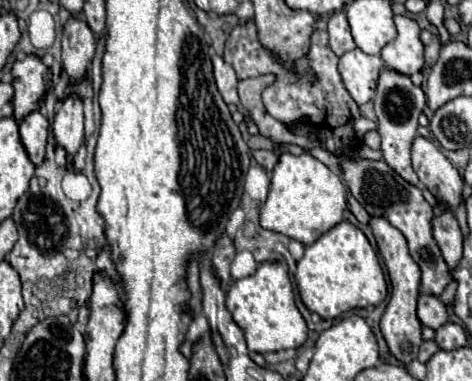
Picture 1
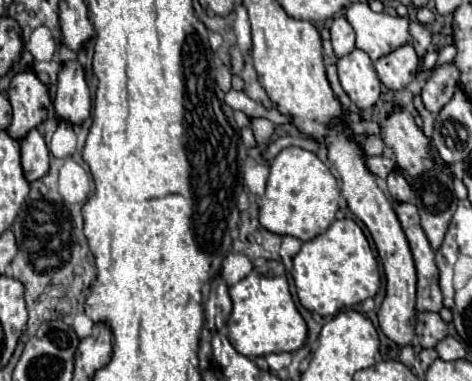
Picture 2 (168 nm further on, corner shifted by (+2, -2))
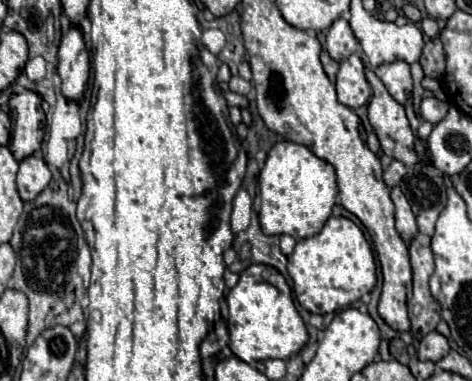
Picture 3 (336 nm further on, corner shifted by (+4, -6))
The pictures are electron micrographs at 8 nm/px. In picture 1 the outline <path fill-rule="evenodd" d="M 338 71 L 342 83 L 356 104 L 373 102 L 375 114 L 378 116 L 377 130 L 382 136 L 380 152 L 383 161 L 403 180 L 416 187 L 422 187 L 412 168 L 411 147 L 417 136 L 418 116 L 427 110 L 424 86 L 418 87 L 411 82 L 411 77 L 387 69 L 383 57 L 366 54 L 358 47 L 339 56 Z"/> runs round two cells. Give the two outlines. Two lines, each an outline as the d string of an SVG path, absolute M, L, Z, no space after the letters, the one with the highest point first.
M358 47L339 56L338 71L342 83L359 105L373 101L385 68L383 57L366 54Z
M385 68L381 72L372 102L374 111L376 111L375 114L378 116L377 130L382 136L380 152L382 152L383 161L403 180L416 187L422 187L416 172L412 168L411 147L415 136L417 136L418 116L427 110L424 86L418 87L411 82L411 77Z

